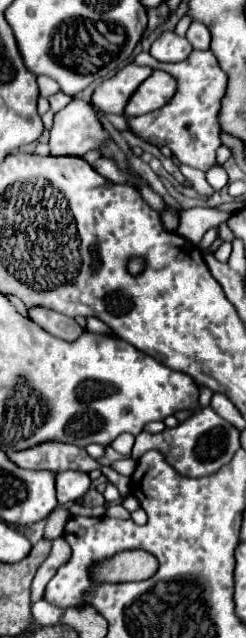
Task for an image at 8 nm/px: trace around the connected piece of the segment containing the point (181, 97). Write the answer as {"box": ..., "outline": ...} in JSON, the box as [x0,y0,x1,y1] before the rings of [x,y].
{"box":[127,50,227,170],"outline":[[[193,50],[187,60],[177,64],[163,64],[155,60],[147,52],[139,52],[133,60],[139,66],[151,66],[153,70],[165,70],[171,76],[177,78],[179,90],[171,98],[169,104],[163,108],[143,114],[143,116],[129,116],[127,124],[129,130],[141,138],[143,142],[151,146],[169,146],[177,160],[185,166],[209,170],[215,164],[215,150],[221,146],[221,124],[219,124],[219,112],[221,112],[221,100],[227,92],[227,74],[221,70],[217,58],[211,50]]]}

